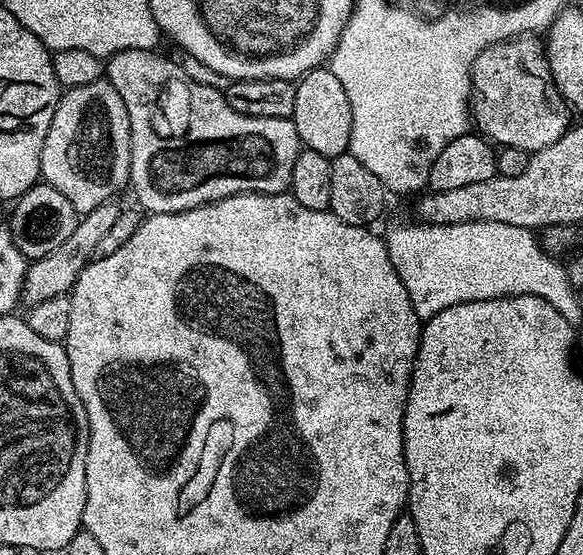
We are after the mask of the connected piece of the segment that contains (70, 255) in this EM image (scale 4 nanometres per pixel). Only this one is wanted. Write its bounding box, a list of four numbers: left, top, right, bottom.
[21,198,123,305]

